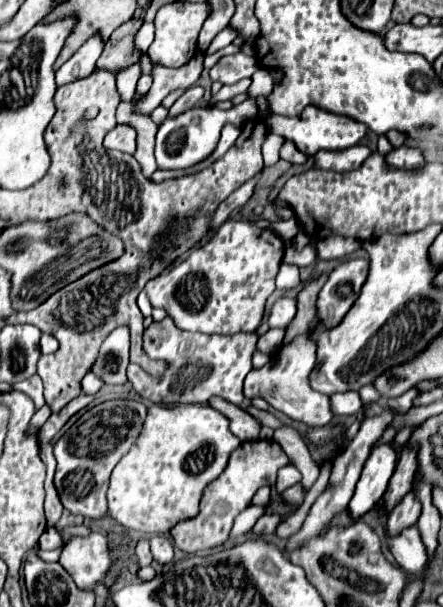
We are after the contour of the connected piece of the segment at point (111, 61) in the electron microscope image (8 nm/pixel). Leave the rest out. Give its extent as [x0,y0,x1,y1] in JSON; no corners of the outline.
[97,16,143,72]

